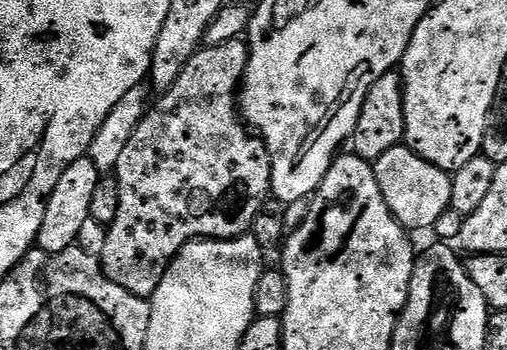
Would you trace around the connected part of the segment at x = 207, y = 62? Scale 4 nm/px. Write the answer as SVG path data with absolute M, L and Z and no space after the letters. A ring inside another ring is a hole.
M241 38L239 39L232 39L228 40L224 44L216 44L214 46L203 46L201 49L197 50L193 57L189 60L187 60L185 66L183 67L182 71L180 72L177 82L174 83L173 86L169 88L168 93L170 95L166 95L162 99L162 104L159 105L158 108L155 109L154 112L152 110L145 116L142 123L139 124L138 128L134 132L133 135L130 136L130 139L126 141L126 147L123 150L122 156L120 156L118 161L118 166L116 168L116 175L118 175L118 216L114 219L114 224L111 225L111 227L108 227L108 254L110 253L110 256L104 259L104 267L107 272L111 276L113 276L114 279L118 280L119 283L122 283L123 286L128 288L132 293L140 296L145 297L153 297L154 294L157 292L157 287L160 285L161 281L164 280L165 273L167 271L168 266L170 265L170 262L176 254L181 250L182 247L188 245L189 243L193 242L194 240L226 240L226 239L236 239L240 238L242 236L245 236L247 232L253 228L254 224L258 222L258 216L263 214L264 208L262 207L266 203L266 198L271 198L272 195L272 184L274 182L274 171L273 171L273 165L271 163L271 157L270 157L270 151L266 147L266 140L265 138L259 137L257 134L251 133L249 135L248 132L246 132L247 124L244 122L242 124L242 119L240 116L238 116L238 107L240 111L240 84L245 80L246 72L250 65L250 49L249 46Z

